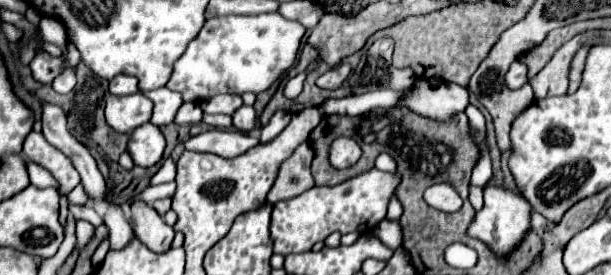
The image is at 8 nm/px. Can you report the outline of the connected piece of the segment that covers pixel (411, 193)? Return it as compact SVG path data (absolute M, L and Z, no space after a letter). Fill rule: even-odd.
M377 108L361 118L349 118L349 116L325 116L321 124L311 132L309 144L315 150L313 158L313 178L317 186L335 186L339 182L345 182L349 178L355 178L367 170L371 170L371 162L381 152L387 152L395 158L399 172L403 174L401 184L395 190L397 200L403 206L403 218L399 220L401 224L415 224L415 214L419 212L423 204L423 192L433 186L433 184L451 184L461 198L467 198L469 194L469 178L471 170L479 162L481 148L473 140L473 130L469 126L469 120L465 114L457 114L451 122L441 124L435 120L419 118L413 112L405 108ZM339 136L349 136L357 140L357 144L363 148L363 156L355 166L349 166L345 170L335 170L327 162L327 148L329 144L339 138Z

